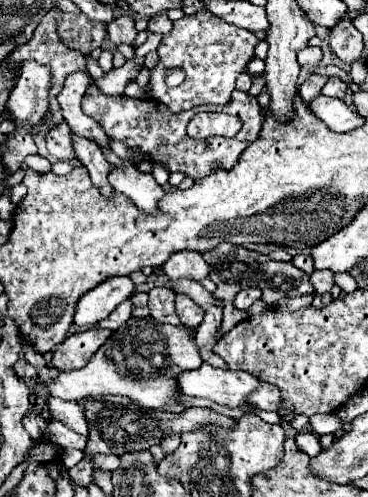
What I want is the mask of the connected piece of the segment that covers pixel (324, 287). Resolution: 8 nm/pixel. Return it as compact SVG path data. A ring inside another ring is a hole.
M315 269L309 277L311 277L311 285L315 287L315 291L319 295L323 295L325 291L331 291L331 287L333 287L333 273L331 271Z

